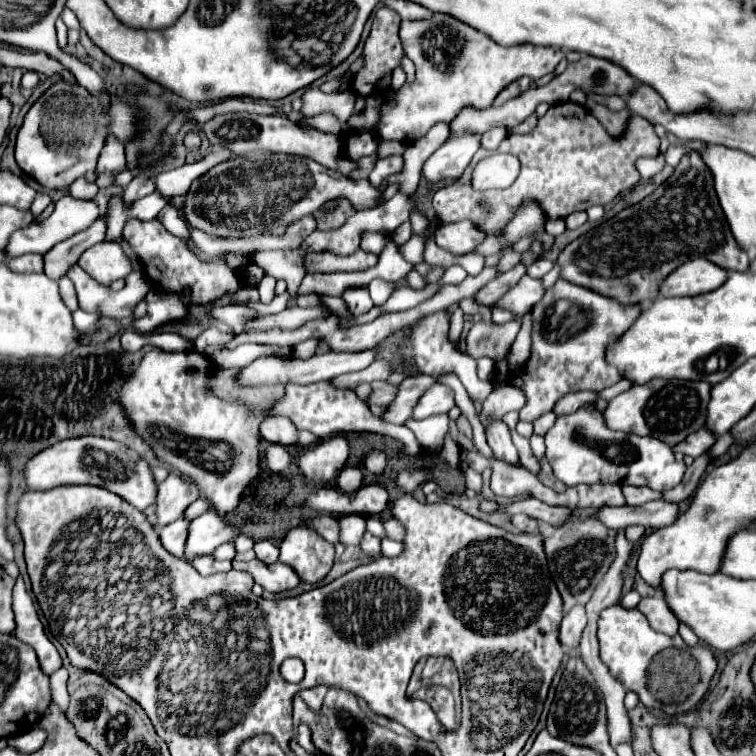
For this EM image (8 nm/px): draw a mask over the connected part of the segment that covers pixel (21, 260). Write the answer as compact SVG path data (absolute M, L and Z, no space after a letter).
M30 253L23 256L17 256L7 262L11 272L23 273L41 273L43 272L43 256Z

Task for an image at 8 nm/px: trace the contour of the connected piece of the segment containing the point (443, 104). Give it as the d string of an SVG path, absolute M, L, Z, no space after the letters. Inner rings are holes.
M437 14L437 16L433 16L433 18L429 18L429 20L415 20L415 22L411 22L411 20L403 20L403 22L401 22L401 30L399 30L399 32L401 32L401 42L403 42L403 48L405 48L405 52L407 52L407 58L411 58L411 60L413 60L413 64L415 64L415 68L417 68L417 78L415 78L415 82L413 82L413 84L405 84L405 86L401 86L401 88L397 90L397 96L395 96L395 102L393 102L393 106L389 106L387 102L383 104L383 114L381 114L381 120L379 120L379 124L377 124L377 130L379 130L379 134L381 134L381 138L383 138L383 140L397 140L397 142L415 142L415 140L419 140L419 138L423 138L423 136L425 136L425 134L429 132L429 128L431 128L431 126L433 126L435 122L439 122L439 120L445 120L445 122L451 122L451 120L453 120L453 118L457 116L457 112L459 112L459 110L461 110L463 106L467 106L467 104L471 104L471 106L477 106L477 108L487 108L487 106L491 106L491 102L495 100L495 96L497 96L497 94L499 94L499 92L501 92L501 90L503 90L503 88L505 88L507 84L511 84L513 80L517 80L517 78L521 78L521 76L529 76L529 78L533 78L533 80L537 80L537 78L541 78L541 76L545 76L545 74L549 74L549 72L553 72L553 70L555 70L555 66L559 64L559 60L561 60L561 58L565 56L565 54L563 54L563 52L561 52L559 48L553 48L553 46L547 46L547 48L545 48L545 46L535 46L535 44L517 44L517 46L499 46L499 44L495 44L495 42L491 40L491 38L487 38L487 36L483 36L481 32L475 32L475 30L473 30L473 28L469 28L467 24L463 24L463 22L459 22L459 20L455 20L455 18L451 18L451 16L445 16L445 14ZM447 38L451 38L451 40L453 40L453 44L455 44L455 50L453 50L451 54L449 54L449 50L445 50L445 52L443 52L443 56L439 56L439 52L441 52L439 48L443 46L443 40L445 40L445 46L449 46L449 42L447 42Z

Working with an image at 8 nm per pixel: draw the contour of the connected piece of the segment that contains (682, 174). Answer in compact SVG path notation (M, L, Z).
M687 152L675 172L651 196L643 198L635 206L621 210L613 218L595 226L595 230L589 230L587 234L567 244L557 256L555 264L561 266L561 278L571 284L591 288L593 292L599 292L601 296L611 296L621 304L647 304L657 298L657 288L667 274L671 274L683 262L695 258L707 258L727 272L747 272L751 266L749 254L735 244L735 238L723 216L713 188L711 170L707 168L707 164L703 164L703 158L697 152Z

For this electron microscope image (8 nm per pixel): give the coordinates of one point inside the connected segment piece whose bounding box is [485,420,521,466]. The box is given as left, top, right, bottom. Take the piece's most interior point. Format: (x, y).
(498, 436)

